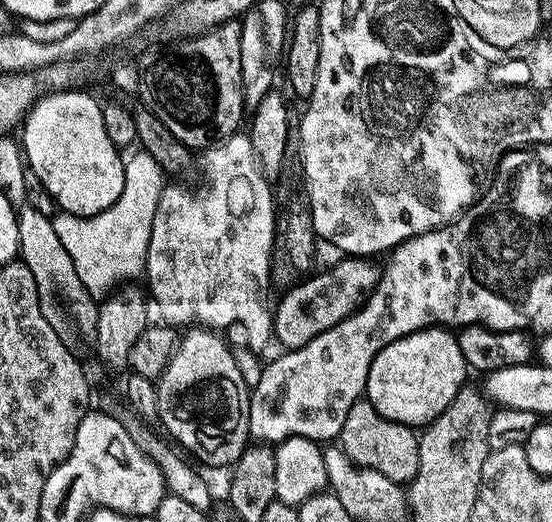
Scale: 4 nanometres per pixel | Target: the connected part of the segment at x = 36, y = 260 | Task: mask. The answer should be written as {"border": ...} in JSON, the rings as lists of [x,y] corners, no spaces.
{"border":[[[27,205],[17,210],[16,216],[20,242],[19,258],[34,273],[41,296],[61,295],[68,302],[68,307],[78,319],[79,325],[85,327],[88,333],[95,332],[97,300],[92,299],[90,293],[86,293],[82,281],[78,281],[78,273],[74,273],[74,261],[70,261],[70,253],[66,253],[62,241],[58,241],[58,233],[54,233],[51,218]]]}

